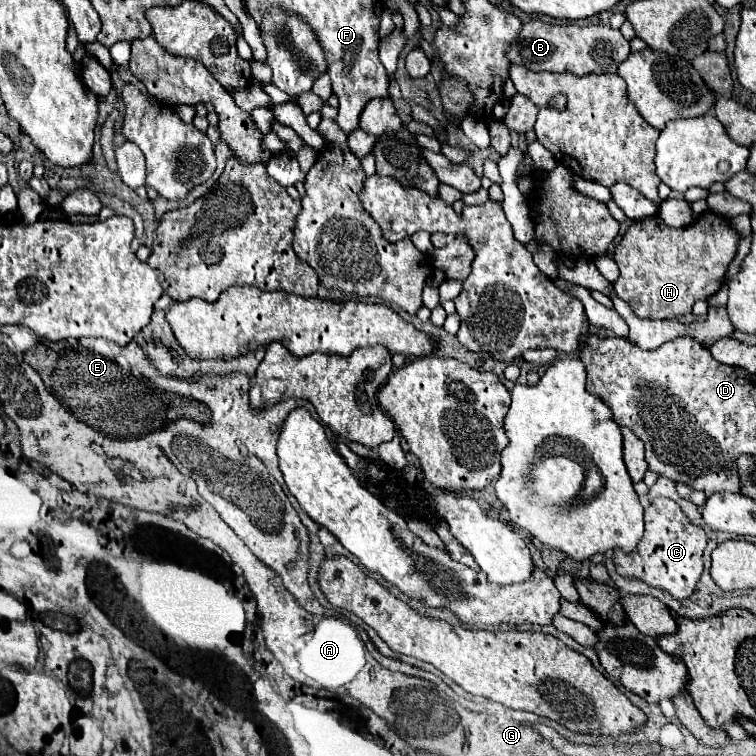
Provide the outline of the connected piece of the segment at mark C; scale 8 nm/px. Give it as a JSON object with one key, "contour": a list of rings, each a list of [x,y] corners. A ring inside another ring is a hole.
{"contour":[[[658,497],[644,505],[644,537],[636,545],[632,553],[624,553],[620,549],[614,549],[614,565],[616,571],[622,577],[632,577],[646,581],[652,587],[668,591],[674,599],[686,599],[694,593],[696,583],[702,575],[702,553],[706,549],[706,533],[702,527],[690,523],[686,515],[678,509],[678,505],[672,499]]]}

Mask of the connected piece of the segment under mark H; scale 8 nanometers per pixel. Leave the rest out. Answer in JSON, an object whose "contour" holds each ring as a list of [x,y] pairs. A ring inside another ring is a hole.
{"contour":[[[710,209],[706,213],[702,213],[698,219],[694,219],[694,223],[690,223],[682,229],[668,227],[658,215],[634,221],[614,251],[614,261],[620,269],[620,277],[612,283],[614,293],[616,293],[616,297],[624,299],[638,317],[672,319],[672,317],[688,315],[692,311],[694,301],[708,299],[720,291],[720,287],[724,285],[726,271],[736,257],[738,241],[740,241],[740,235],[734,229],[732,221]]]}

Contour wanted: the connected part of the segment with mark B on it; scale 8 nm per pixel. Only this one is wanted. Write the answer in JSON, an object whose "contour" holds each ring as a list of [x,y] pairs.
{"contour":[[[538,19],[522,23],[522,31],[516,43],[508,49],[506,57],[514,65],[524,65],[530,71],[570,71],[578,77],[590,73],[616,73],[618,65],[630,55],[630,45],[620,31],[604,27],[596,39],[596,25],[552,25]]]}

